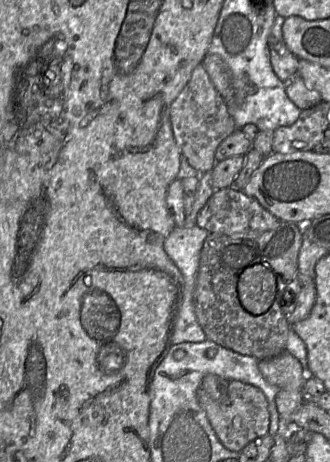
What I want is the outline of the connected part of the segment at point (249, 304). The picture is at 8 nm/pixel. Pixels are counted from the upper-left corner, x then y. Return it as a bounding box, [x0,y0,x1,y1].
[237,264,276,315]

